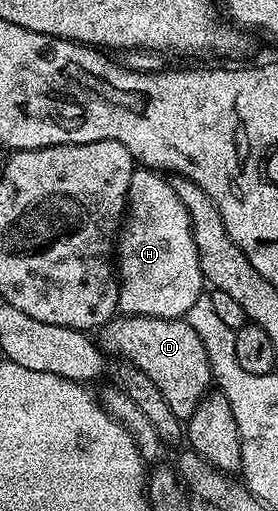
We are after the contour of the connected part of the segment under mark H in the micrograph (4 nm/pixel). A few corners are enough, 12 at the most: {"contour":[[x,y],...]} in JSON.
{"contour":[[133,170],[115,238],[117,307],[176,321],[203,296],[193,224]]}

